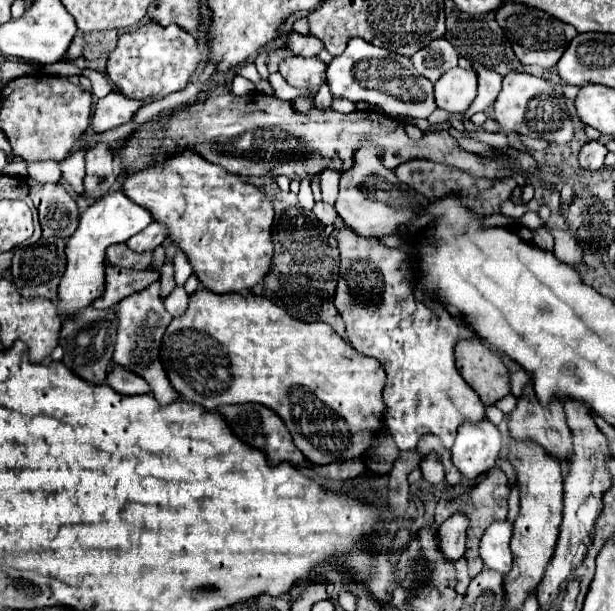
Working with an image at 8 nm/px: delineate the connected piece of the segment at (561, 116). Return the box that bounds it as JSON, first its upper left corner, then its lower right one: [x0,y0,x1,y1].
[493,71,573,143]

